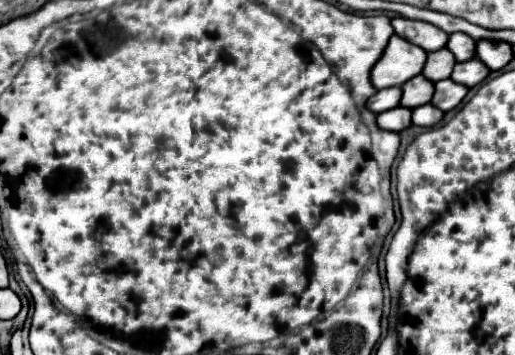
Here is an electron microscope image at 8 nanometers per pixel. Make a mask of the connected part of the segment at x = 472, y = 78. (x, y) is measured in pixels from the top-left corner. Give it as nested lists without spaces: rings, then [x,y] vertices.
[[[476,57],[476,59],[464,61],[464,63],[456,63],[454,71],[452,71],[452,79],[456,83],[472,89],[472,87],[480,85],[488,77],[488,73],[490,73],[490,69]]]

